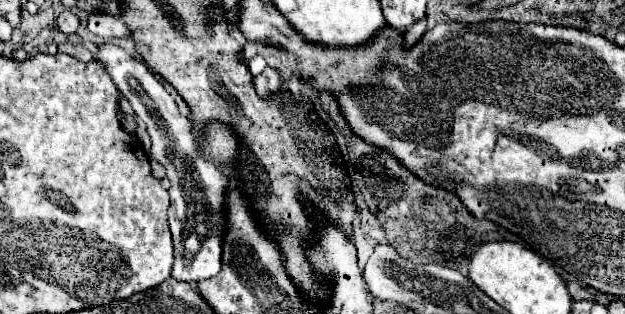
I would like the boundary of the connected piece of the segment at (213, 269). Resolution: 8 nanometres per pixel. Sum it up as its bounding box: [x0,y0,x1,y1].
[96,42,226,282]

